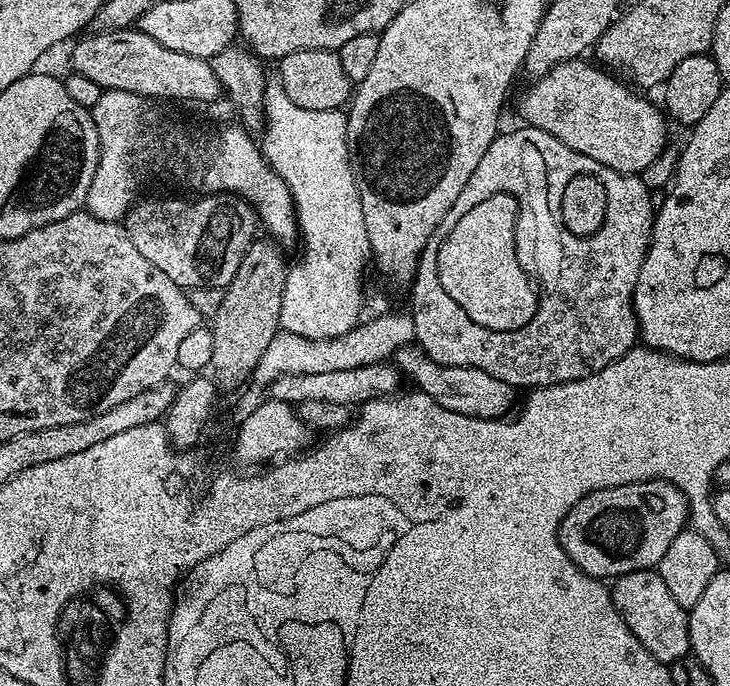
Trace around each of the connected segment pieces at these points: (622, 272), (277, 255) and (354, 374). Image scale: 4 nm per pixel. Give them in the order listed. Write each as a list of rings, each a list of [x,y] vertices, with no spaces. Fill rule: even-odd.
[[[531,126],[519,127],[513,132],[501,131],[494,138],[494,142],[490,142],[490,150],[486,150],[486,154],[482,154],[482,162],[478,162],[474,174],[470,174],[470,182],[466,182],[466,187],[462,190],[462,194],[458,194],[454,206],[450,206],[450,210],[446,210],[446,214],[442,218],[442,222],[438,222],[434,234],[430,234],[430,242],[426,242],[426,246],[422,250],[415,277],[410,285],[410,291],[412,291],[410,315],[414,322],[415,343],[431,360],[438,362],[440,367],[470,366],[474,370],[482,370],[484,373],[498,378],[498,382],[511,384],[517,390],[531,390],[544,388],[547,384],[561,384],[562,382],[574,382],[578,378],[590,378],[590,374],[598,374],[598,370],[606,370],[606,366],[610,366],[610,362],[622,358],[631,348],[637,347],[640,323],[636,321],[636,311],[632,299],[634,298],[634,288],[638,282],[638,274],[642,270],[642,262],[646,258],[648,247],[652,245],[654,200],[652,204],[653,193],[641,182],[639,175],[610,170],[610,166],[602,166],[602,162],[594,162],[594,158],[586,158],[586,154],[578,154],[578,150],[570,150],[570,146],[558,142],[558,138],[554,138],[554,134],[546,134],[546,130],[538,130]],[[499,192],[510,194],[518,202],[520,207],[520,212],[516,215],[518,262],[522,266],[522,270],[526,270],[538,285],[534,318],[530,318],[530,322],[526,322],[526,326],[509,332],[486,330],[486,326],[478,326],[478,322],[474,322],[470,318],[470,314],[466,314],[466,310],[462,310],[462,306],[458,306],[458,302],[454,302],[454,298],[450,298],[450,294],[446,294],[446,290],[442,290],[442,282],[438,282],[438,250],[442,250],[442,242],[446,238],[446,234],[450,234],[450,230],[454,230],[454,225],[471,208],[478,206],[478,202],[483,202],[484,199],[490,198],[490,194],[498,194]]]
[[[257,238],[252,241],[252,245],[246,250],[246,254],[242,258],[242,262],[238,262],[238,270],[234,270],[234,278],[228,283],[227,288],[224,289],[224,297],[222,298],[222,306],[219,307],[218,312],[210,319],[210,327],[213,334],[213,358],[210,365],[210,379],[217,389],[224,390],[224,388],[234,388],[233,390],[240,390],[251,381],[252,371],[258,366],[259,359],[262,358],[266,351],[266,346],[273,341],[276,332],[281,331],[280,319],[282,314],[282,296],[284,288],[288,287],[286,278],[288,277],[288,269],[290,267],[289,261],[284,261],[281,245],[273,242],[268,238]]]
[[[385,362],[358,366],[352,370],[323,371],[318,374],[282,374],[267,388],[267,399],[299,406],[302,402],[338,402],[349,406],[359,406],[366,400],[376,400],[379,396],[393,395],[401,387],[402,373],[395,363]]]

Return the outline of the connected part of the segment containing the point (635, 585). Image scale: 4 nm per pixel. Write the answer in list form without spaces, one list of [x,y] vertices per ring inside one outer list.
[[[647,568],[617,576],[611,581],[610,591],[618,614],[622,614],[634,638],[642,642],[642,646],[652,657],[670,666],[674,661],[689,655],[688,612],[682,606],[678,606],[678,601],[671,596],[666,582],[662,582],[659,571]]]

